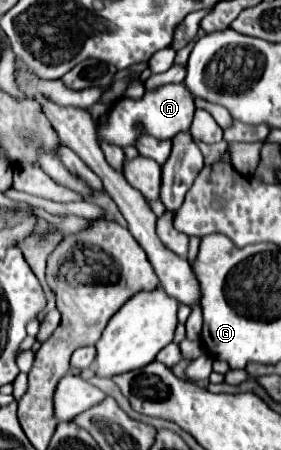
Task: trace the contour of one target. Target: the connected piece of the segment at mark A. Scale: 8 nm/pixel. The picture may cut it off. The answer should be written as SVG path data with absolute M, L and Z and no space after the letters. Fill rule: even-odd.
M164 84L154 90L148 90L140 100L132 98L120 98L110 108L110 120L104 126L98 126L98 136L102 140L108 140L116 146L132 146L138 138L138 130L134 130L136 122L142 122L146 128L146 134L158 136L158 138L174 138L180 132L186 132L192 124L194 116L194 96L184 88L184 84Z

